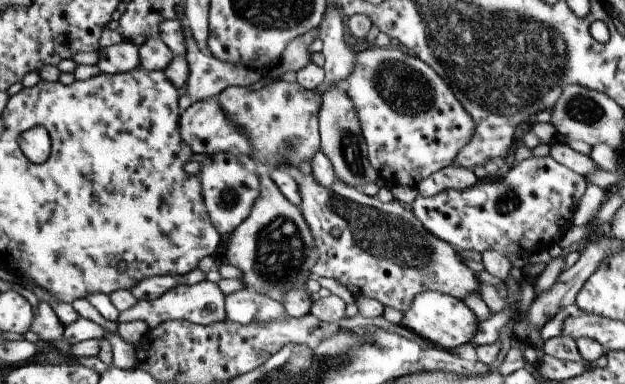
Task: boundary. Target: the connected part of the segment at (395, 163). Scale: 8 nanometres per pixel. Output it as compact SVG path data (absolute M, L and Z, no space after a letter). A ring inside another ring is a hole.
M389 45L357 52L355 67L344 80L343 87L355 105L361 133L368 147L368 159L389 189L396 185L417 188L423 179L453 164L457 153L473 137L475 123L451 88L427 63L405 49Z

